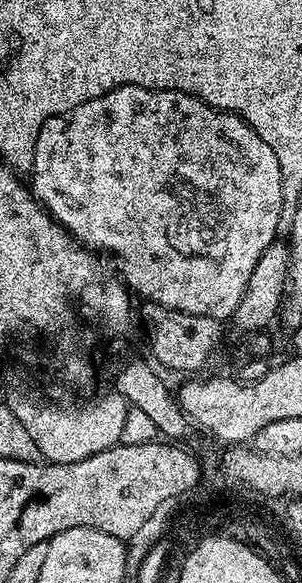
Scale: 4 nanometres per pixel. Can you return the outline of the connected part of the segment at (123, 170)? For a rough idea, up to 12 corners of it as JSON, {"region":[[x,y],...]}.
{"region":[[117,85],[37,135],[35,200],[150,304],[231,319],[281,163]]}

